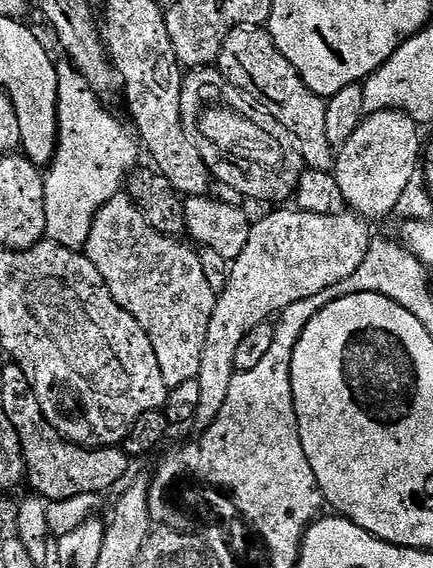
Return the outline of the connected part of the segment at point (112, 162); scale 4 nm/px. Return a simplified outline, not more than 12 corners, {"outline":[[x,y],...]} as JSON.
{"outline":[[62,62],[45,239],[85,249],[140,141]]}

